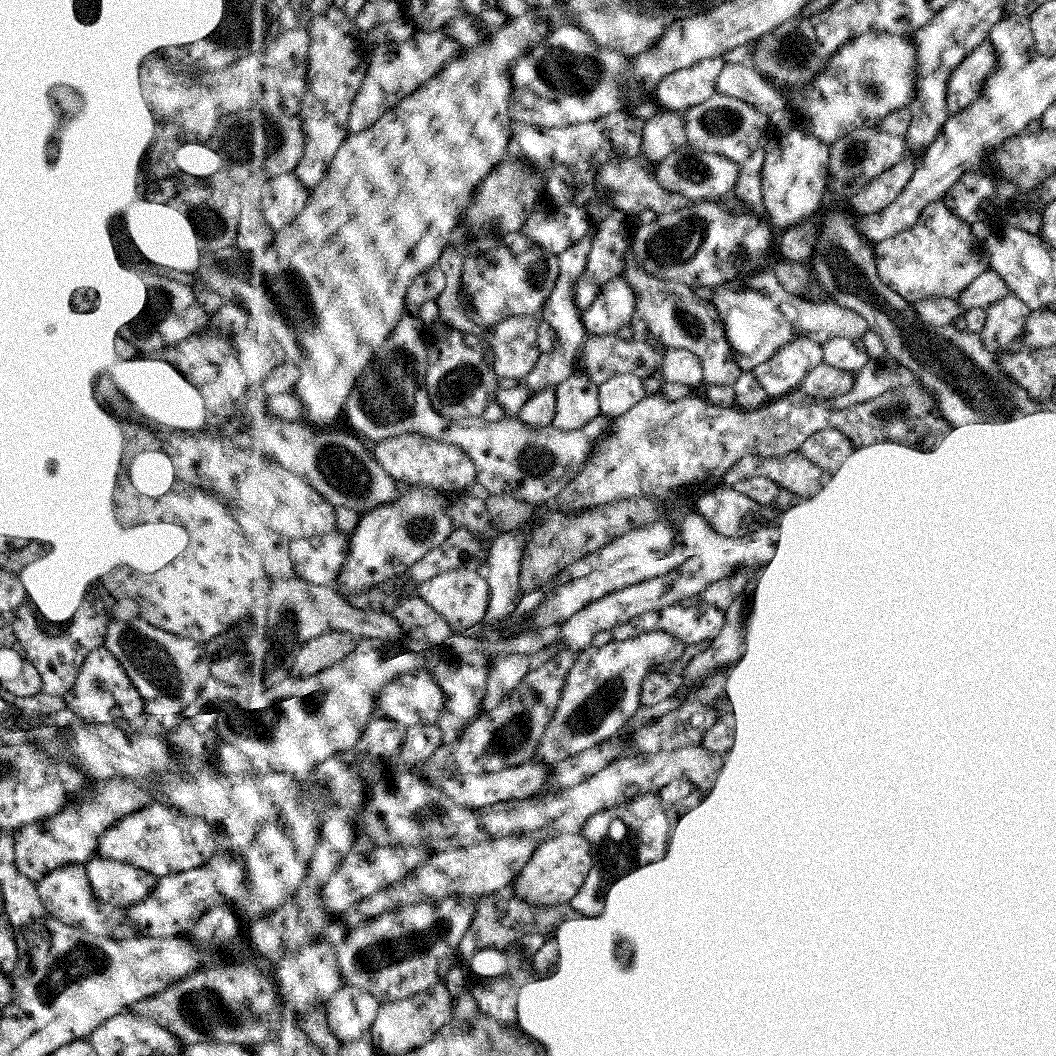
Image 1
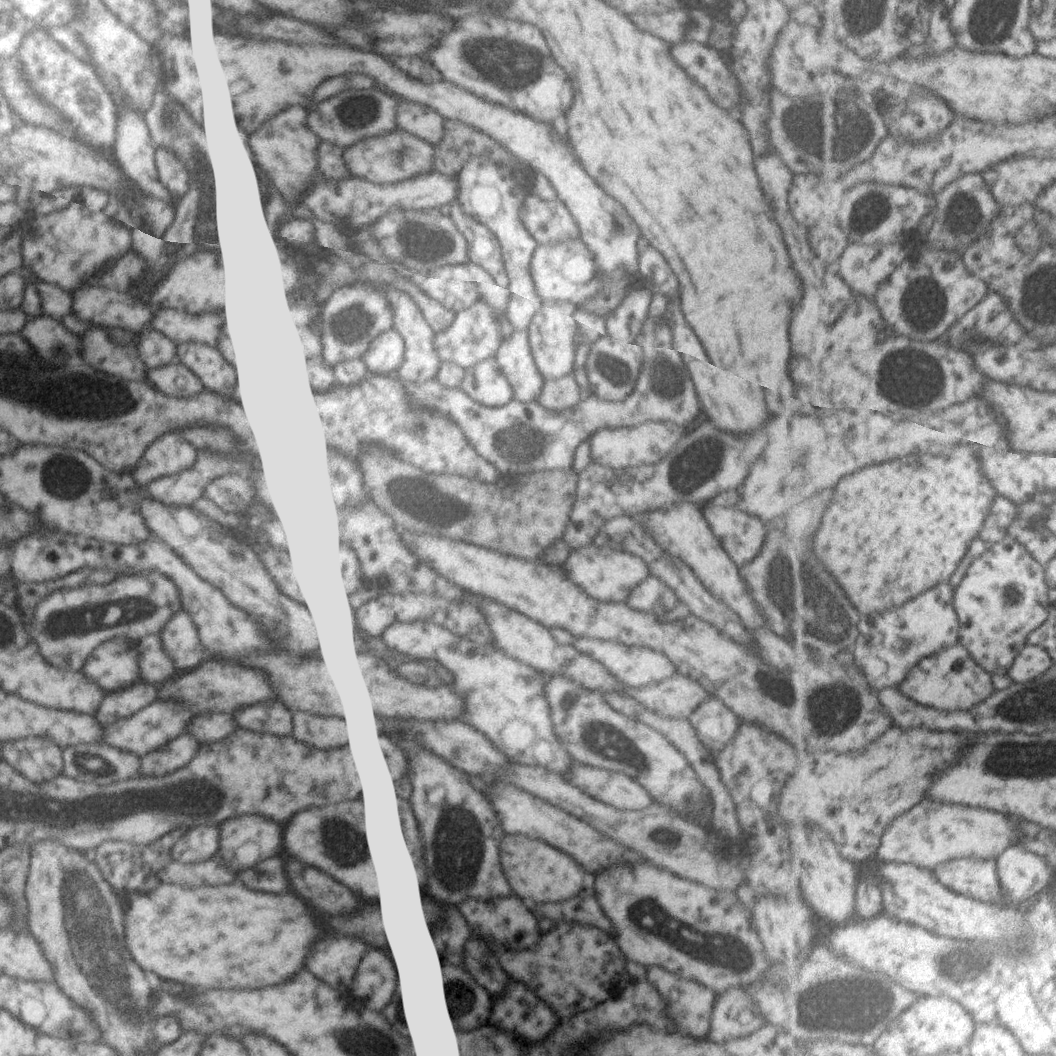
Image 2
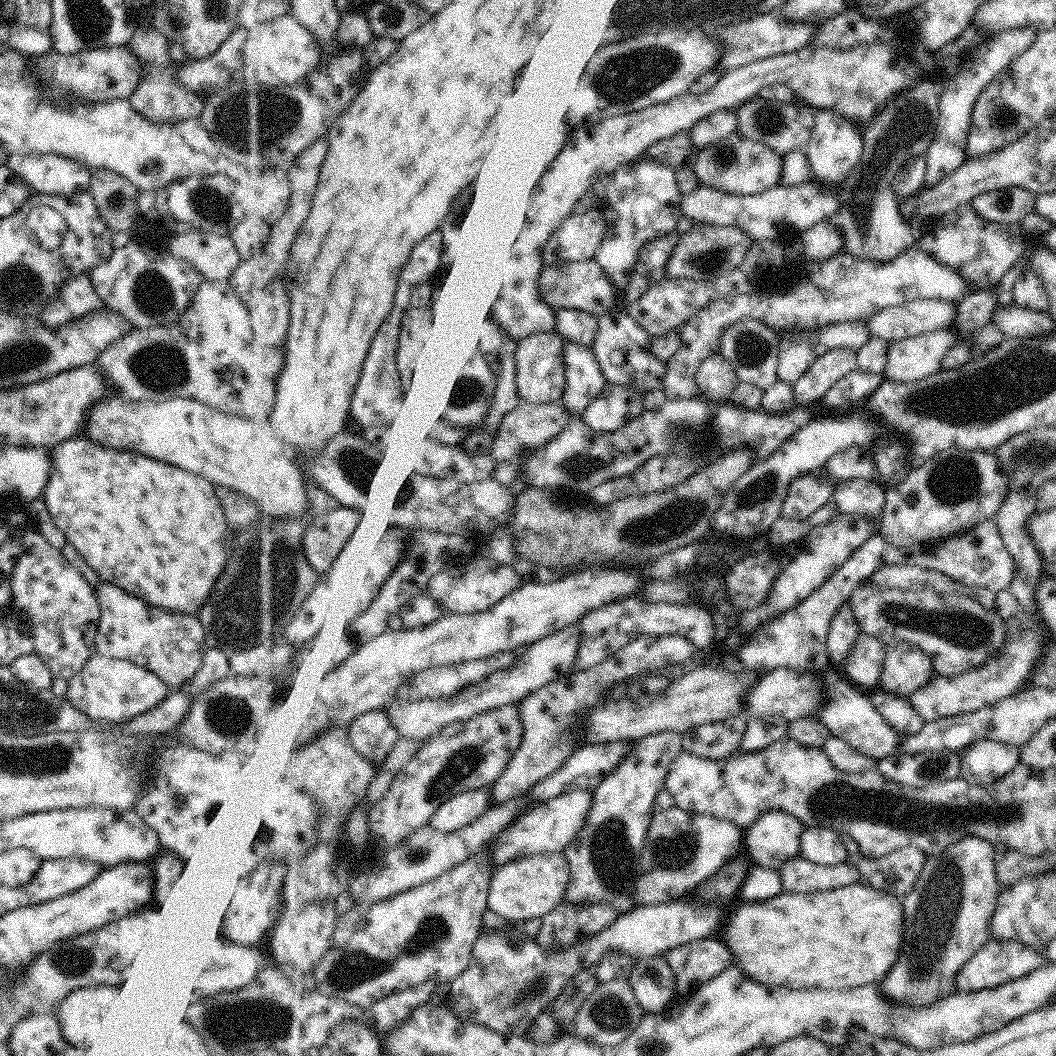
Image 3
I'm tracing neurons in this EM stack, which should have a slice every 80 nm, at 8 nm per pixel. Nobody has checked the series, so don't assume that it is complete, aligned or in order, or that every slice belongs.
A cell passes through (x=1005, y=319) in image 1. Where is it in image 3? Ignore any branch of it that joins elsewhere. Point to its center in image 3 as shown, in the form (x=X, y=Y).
(x=1029, y=292)

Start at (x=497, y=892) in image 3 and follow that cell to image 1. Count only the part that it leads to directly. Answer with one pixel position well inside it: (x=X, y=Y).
(x=556, y=875)

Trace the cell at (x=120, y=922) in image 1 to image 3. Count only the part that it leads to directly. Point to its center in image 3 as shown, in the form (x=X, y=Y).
(x=14, y=868)

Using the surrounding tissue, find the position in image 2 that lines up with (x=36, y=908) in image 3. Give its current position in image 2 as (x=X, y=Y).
(x=997, y=911)

